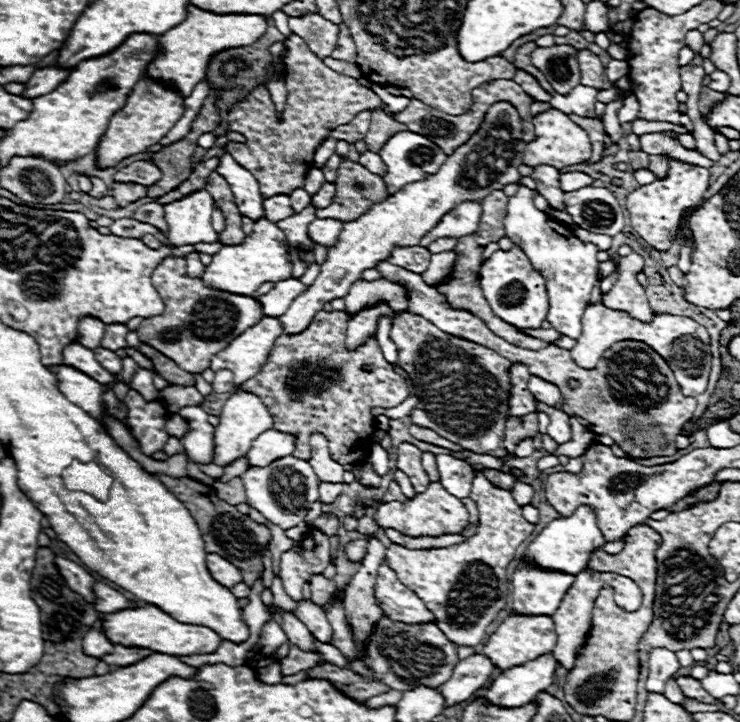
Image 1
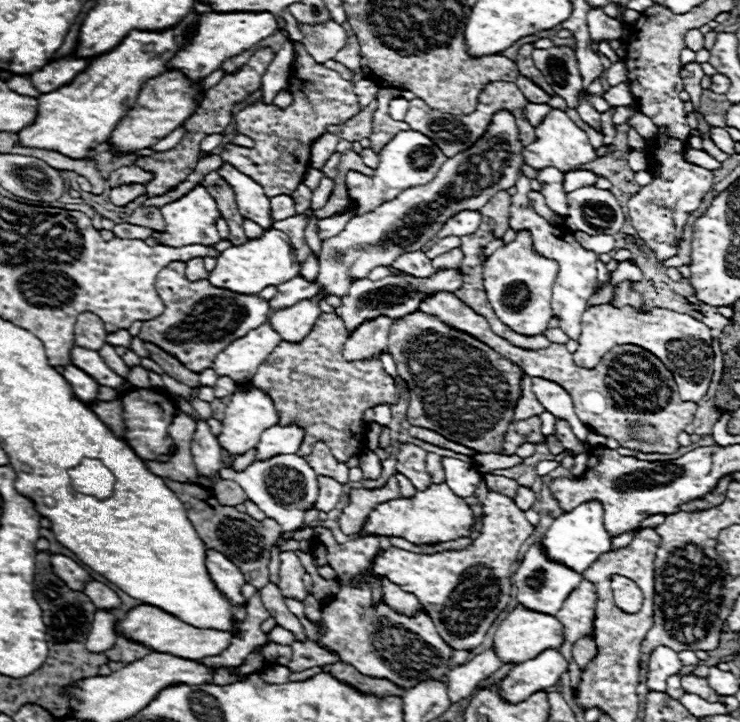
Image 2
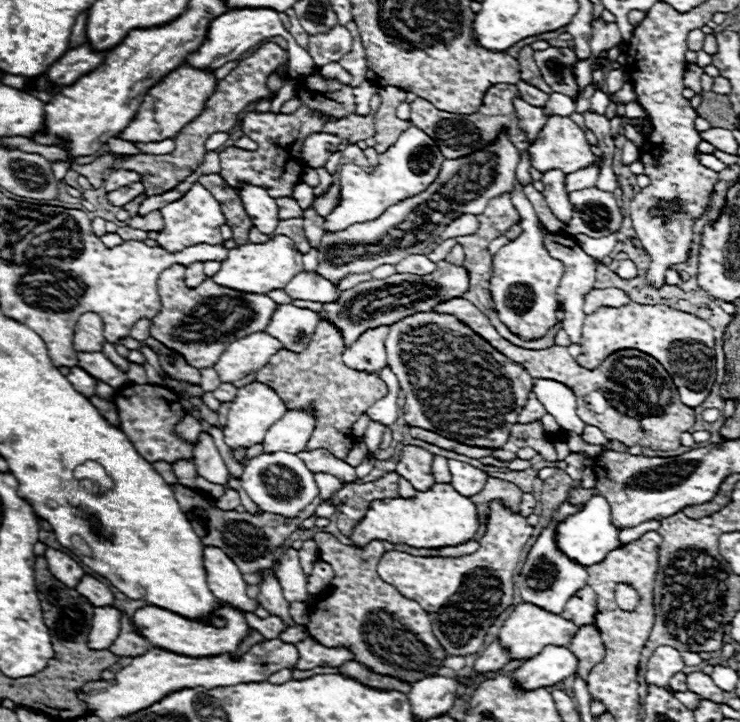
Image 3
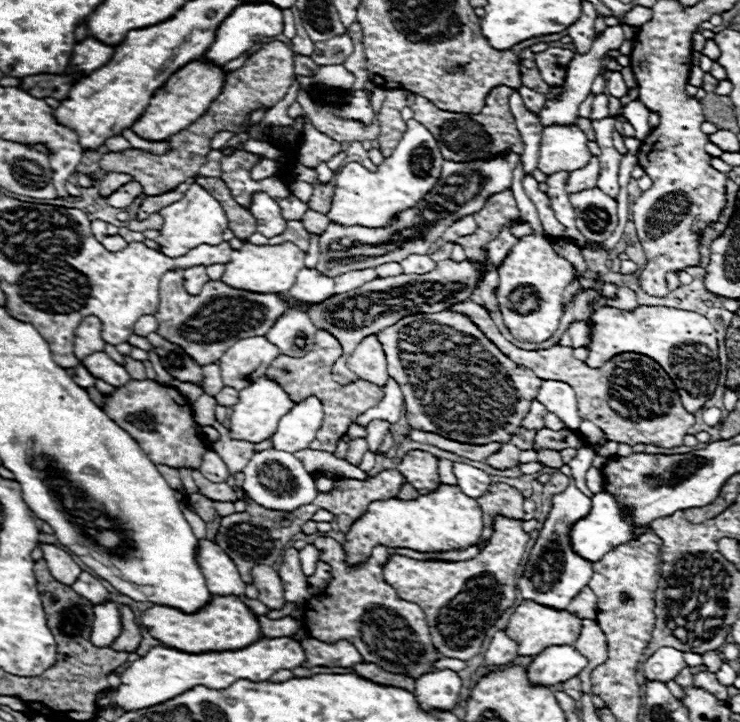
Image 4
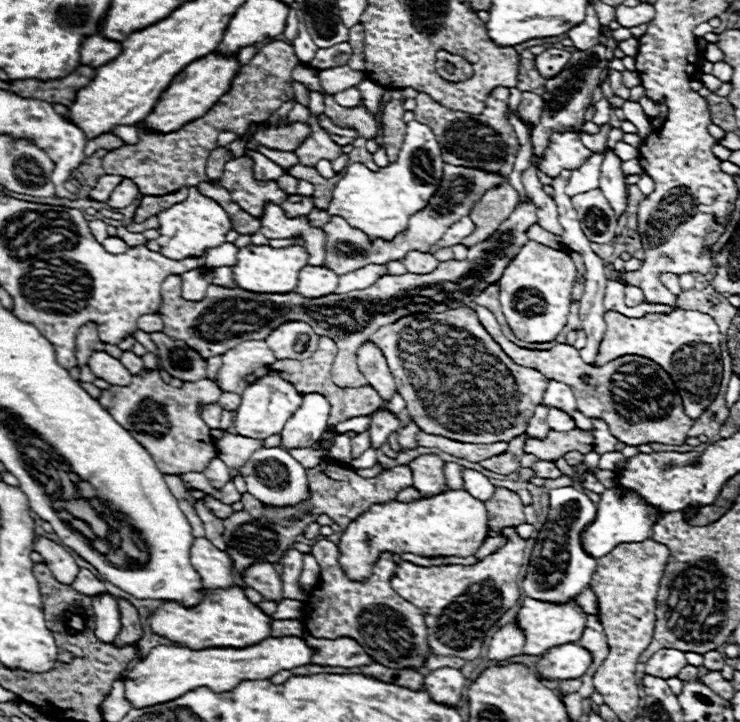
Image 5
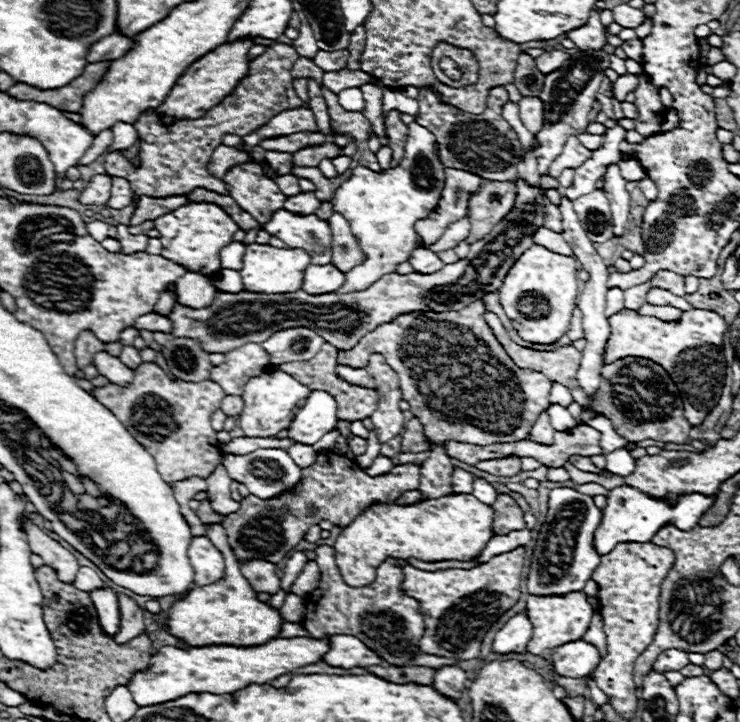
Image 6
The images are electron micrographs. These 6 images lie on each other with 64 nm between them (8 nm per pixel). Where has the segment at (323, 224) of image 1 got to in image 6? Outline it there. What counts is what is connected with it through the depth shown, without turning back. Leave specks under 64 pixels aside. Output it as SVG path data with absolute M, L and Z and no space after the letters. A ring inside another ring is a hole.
M410 122L400 166L382 172L372 172L364 166L356 166L352 168L352 176L344 182L344 186L334 192L334 198L330 200L332 210L348 218L352 232L356 234L364 254L368 256L368 260L346 274L344 286L340 286L340 290L366 290L384 274L394 272L396 266L400 262L406 262L410 258L410 252L420 246L420 240L414 234L414 222L418 218L426 218L428 212L434 210L444 188L444 164L436 156L434 144L436 138L428 128Z

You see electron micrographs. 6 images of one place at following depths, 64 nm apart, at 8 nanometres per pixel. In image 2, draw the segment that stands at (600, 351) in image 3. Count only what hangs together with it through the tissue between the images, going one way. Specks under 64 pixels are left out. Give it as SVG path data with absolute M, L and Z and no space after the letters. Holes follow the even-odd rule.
M600 304L584 312L582 336L578 338L578 344L580 346L574 352L574 362L582 368L594 368L600 358L616 344L638 344L656 354L668 366L678 384L680 398L686 402L698 402L708 392L712 378L712 334L708 326L694 320L692 316L664 308L641 312L628 306L614 308L610 304Z

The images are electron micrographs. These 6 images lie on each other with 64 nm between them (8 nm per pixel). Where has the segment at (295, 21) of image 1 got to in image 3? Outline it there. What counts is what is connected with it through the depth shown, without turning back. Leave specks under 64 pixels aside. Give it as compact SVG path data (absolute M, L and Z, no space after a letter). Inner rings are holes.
M336 26L326 34L308 36L308 54L312 56L316 66L338 62L338 58L350 52L350 48L352 48L352 36L344 26Z

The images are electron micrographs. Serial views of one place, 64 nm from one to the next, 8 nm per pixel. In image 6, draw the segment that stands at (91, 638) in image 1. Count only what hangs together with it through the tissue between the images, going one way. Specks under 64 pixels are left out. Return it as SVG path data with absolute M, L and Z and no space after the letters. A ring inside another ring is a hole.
M102 588L90 592L90 598L96 606L96 614L100 618L100 626L108 636L116 636L120 630L120 610L118 610L118 596L116 592Z

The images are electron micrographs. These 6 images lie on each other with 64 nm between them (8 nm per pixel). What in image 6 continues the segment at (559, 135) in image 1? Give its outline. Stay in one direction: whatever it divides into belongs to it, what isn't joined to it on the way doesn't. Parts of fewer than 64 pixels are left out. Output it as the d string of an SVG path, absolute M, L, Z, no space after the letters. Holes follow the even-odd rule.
M572 136L572 138L568 138L568 140L564 142L560 156L556 156L554 162L550 164L548 174L550 174L552 178L558 178L562 170L566 170L566 168L576 168L576 166L580 166L580 162L586 162L590 156L592 156L592 150L584 148L584 146L580 144L580 140L578 140L576 136Z

